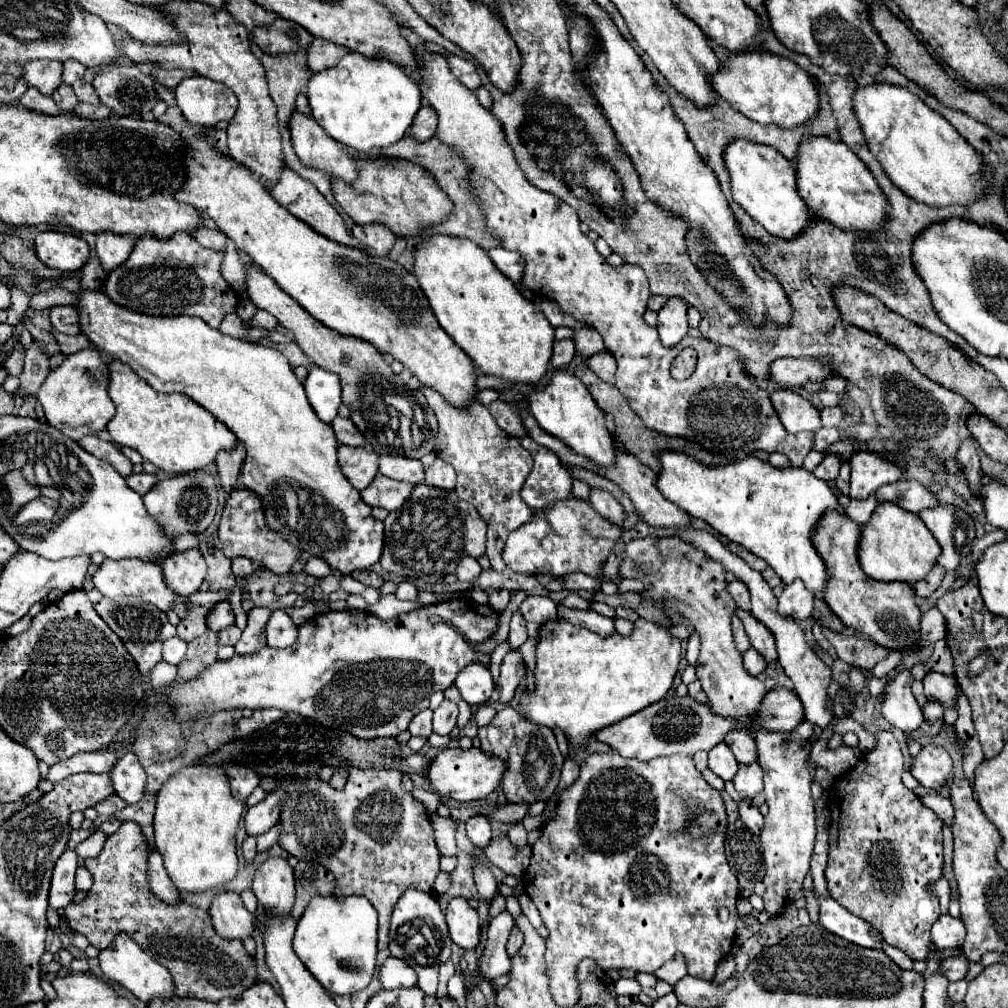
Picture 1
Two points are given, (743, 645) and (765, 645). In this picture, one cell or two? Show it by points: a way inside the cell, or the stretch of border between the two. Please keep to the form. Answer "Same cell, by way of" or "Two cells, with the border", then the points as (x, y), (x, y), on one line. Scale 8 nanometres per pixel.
Two cells, with the border (735, 615), (742, 621), (746, 634), (748, 635), (751, 647)

